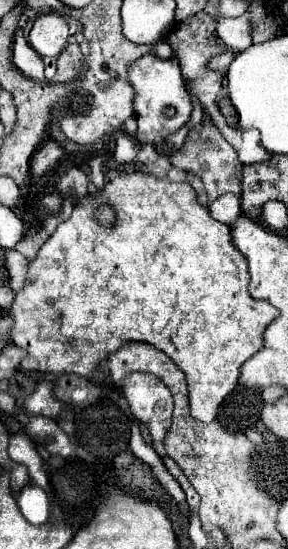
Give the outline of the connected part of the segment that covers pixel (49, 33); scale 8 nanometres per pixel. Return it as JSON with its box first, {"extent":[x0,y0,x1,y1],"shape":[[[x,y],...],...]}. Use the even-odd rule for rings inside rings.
{"extent":[28,18,68,56],"shape":[[[36,18],[30,30],[28,42],[30,46],[42,56],[56,56],[66,48],[68,38],[68,24],[60,28],[58,22],[50,22],[50,18]]]}

